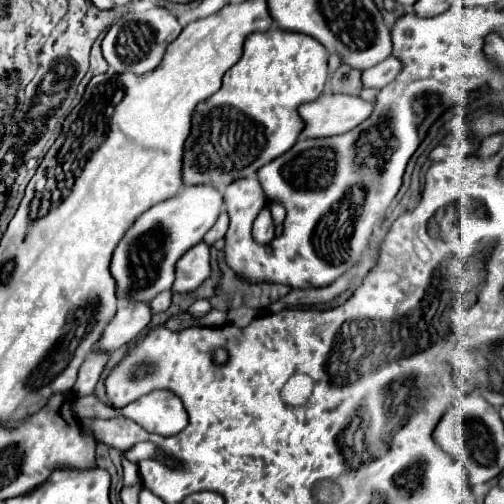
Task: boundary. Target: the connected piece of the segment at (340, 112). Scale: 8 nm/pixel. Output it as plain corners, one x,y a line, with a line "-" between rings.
322,94
314,102
302,104
298,114
304,122
304,138
328,138
356,128
372,114
372,104
348,94

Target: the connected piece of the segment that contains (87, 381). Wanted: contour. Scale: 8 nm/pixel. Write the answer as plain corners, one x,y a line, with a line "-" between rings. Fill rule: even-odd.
94,350
94,352
90,354
90,358
88,358
88,360
82,364
82,368
80,368
78,380
76,380
76,384
74,384
74,394
78,394
78,396
92,394
106,362
108,362
108,354

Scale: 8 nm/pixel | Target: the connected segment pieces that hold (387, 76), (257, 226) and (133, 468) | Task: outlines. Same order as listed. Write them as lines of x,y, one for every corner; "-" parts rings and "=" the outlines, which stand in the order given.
390,56
384,62
380,62
378,66
372,66
368,70
364,70
362,72
362,84
364,84
364,88
380,90
396,78
400,68
402,68
402,64
394,56
=
264,206
258,214
258,218
254,220
252,236
260,244
268,244
274,238
274,222
272,222
272,214
270,214
268,206
=
122,458
122,468
124,468
124,486
134,486
136,482
140,482
138,466
134,462
128,462
126,458

